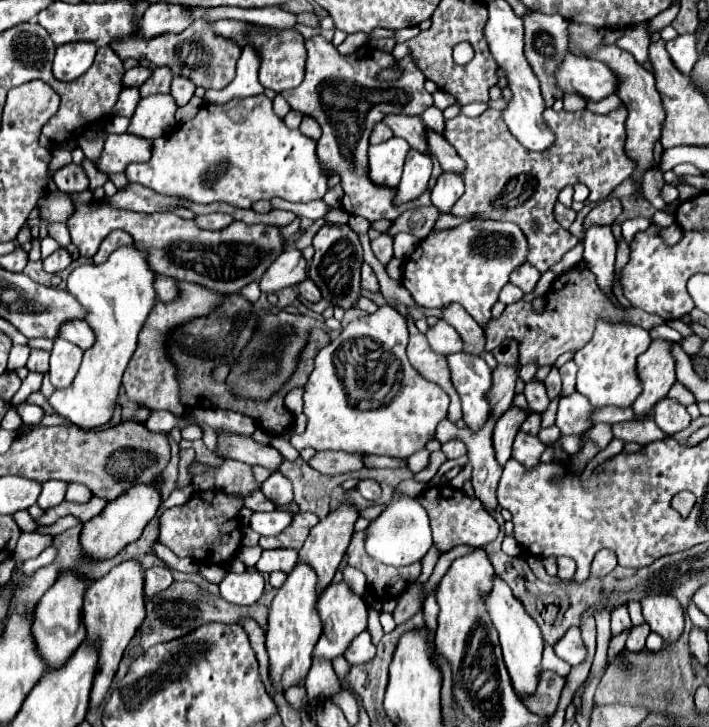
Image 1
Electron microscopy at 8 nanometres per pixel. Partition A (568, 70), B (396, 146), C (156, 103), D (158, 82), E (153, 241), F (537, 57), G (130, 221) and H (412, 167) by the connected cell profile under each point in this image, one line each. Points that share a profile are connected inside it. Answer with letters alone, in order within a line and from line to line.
A
B
C
D
E G
F
H

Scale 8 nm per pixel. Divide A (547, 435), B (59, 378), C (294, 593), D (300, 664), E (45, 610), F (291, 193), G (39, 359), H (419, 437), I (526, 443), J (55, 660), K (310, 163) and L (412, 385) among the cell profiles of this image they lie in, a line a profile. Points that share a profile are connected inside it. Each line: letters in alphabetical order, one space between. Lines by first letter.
A
B
C D
E J
F K
G
H L
I

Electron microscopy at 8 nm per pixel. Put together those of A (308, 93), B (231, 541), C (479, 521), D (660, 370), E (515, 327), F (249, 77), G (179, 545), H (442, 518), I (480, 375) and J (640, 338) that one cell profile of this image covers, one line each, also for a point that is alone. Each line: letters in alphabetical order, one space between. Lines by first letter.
A
B G
C H
D
E
F
I
J

